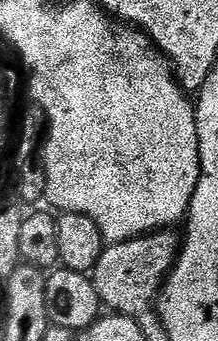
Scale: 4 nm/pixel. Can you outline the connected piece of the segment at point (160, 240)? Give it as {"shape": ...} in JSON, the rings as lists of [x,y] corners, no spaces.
{"shape":[[[170,229],[156,230],[153,234],[117,242],[104,249],[93,271],[93,281],[100,303],[111,309],[108,311],[131,320],[143,320],[150,310],[152,313],[153,303],[181,249],[180,235],[171,233],[175,232]]]}

